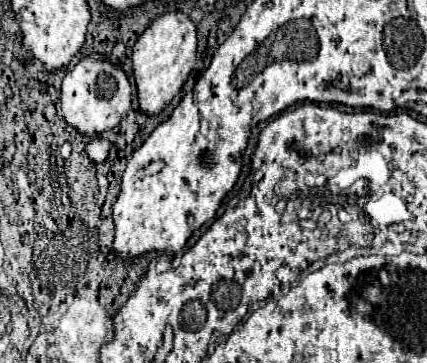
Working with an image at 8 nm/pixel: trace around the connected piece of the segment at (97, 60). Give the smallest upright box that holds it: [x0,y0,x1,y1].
[60,52,132,164]

